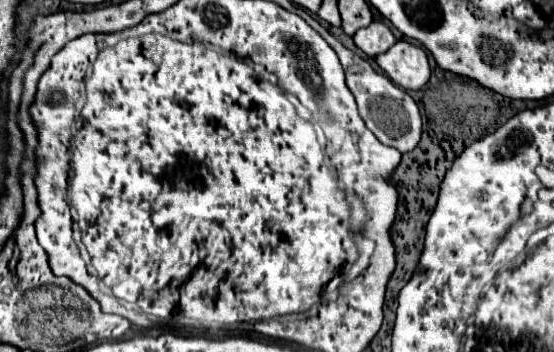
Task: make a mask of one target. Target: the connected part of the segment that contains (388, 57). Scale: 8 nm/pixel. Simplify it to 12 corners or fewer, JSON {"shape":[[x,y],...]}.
{"shape":[[398,40],[376,56],[378,66],[404,90],[430,80],[420,46]]}

